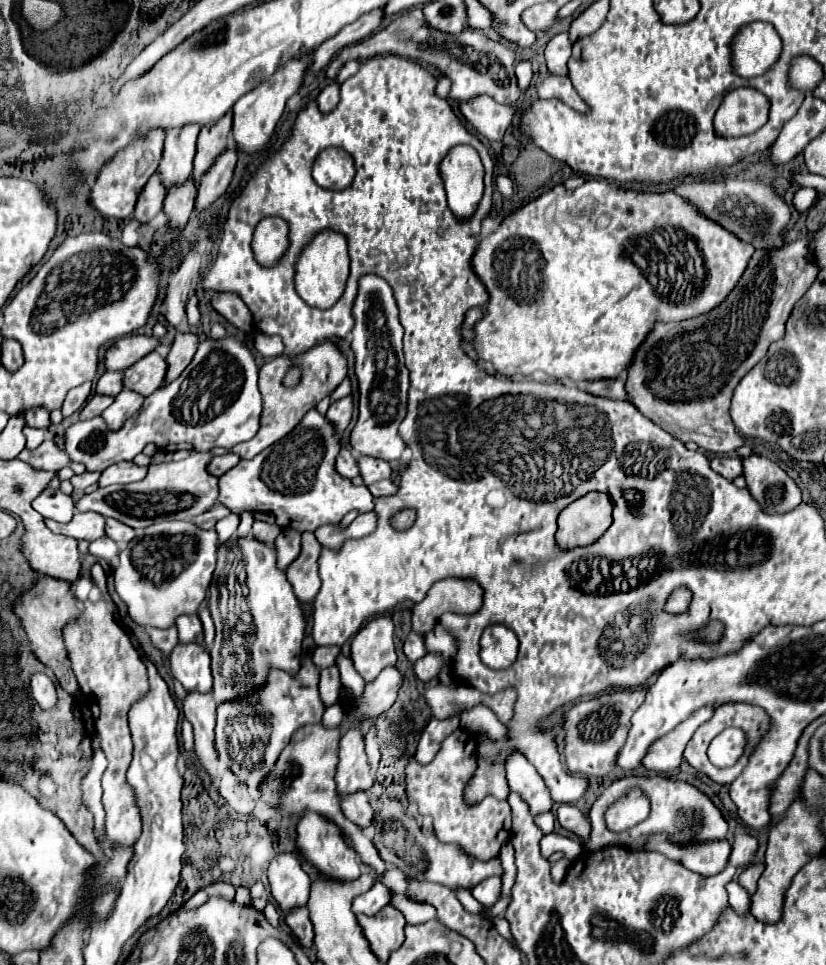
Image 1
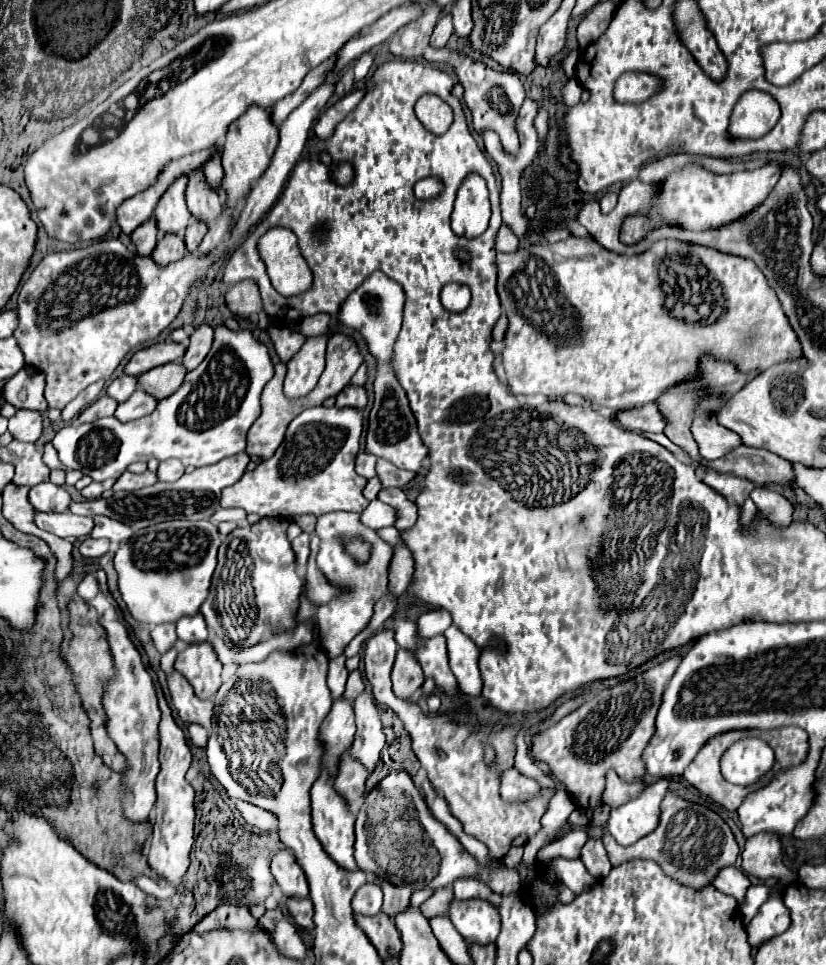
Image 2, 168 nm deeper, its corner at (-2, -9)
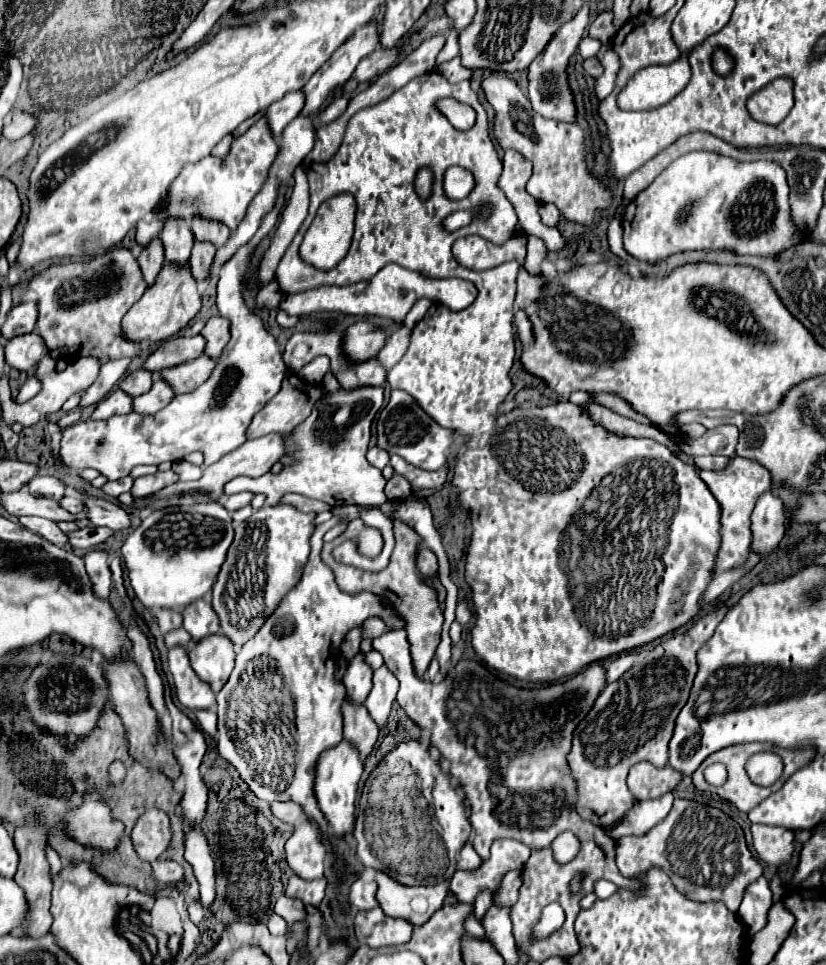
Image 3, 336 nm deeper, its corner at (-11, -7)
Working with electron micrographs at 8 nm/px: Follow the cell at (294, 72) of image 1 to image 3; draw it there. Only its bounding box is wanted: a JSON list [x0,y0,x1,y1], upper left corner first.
[166,116,278,230]

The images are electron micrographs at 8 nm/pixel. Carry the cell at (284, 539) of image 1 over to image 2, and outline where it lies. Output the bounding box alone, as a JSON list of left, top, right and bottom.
[291,532,309,568]

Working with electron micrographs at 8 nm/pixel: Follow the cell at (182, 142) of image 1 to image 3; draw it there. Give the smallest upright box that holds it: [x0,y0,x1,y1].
[162,218,194,264]

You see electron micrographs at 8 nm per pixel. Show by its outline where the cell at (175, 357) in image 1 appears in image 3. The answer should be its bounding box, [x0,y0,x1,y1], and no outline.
[202,316,230,358]

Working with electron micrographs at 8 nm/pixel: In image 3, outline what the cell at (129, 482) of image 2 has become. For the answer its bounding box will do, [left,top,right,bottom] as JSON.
[132,470,178,498]

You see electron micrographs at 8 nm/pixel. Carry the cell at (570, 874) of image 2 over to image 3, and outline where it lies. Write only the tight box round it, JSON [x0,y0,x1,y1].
[594,880,618,898]

